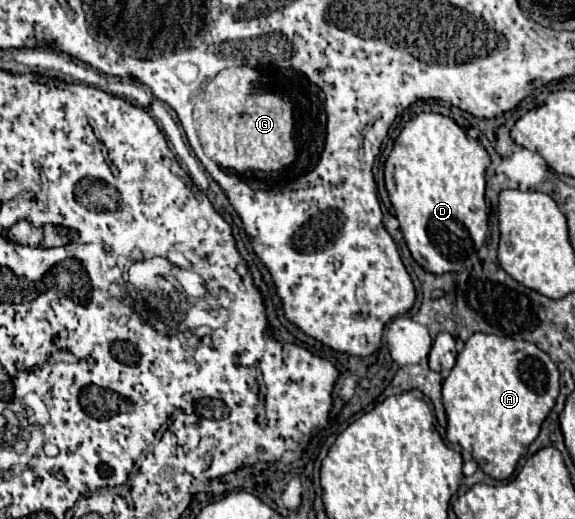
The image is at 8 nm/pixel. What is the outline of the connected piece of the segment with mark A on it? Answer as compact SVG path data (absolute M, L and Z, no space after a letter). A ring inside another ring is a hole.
M475 333L473 337L467 339L465 349L457 355L455 367L443 381L442 399L447 413L445 437L449 443L461 445L465 451L469 451L477 461L477 465L489 477L505 481L511 477L519 459L527 453L529 445L539 435L541 423L553 409L557 395L559 395L559 369L545 351L527 341Z

